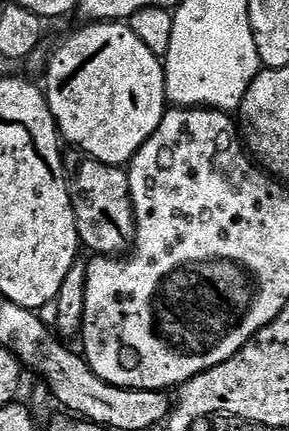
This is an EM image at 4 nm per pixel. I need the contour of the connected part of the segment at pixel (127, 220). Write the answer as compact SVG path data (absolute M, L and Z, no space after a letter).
M82 158L82 163L78 165L77 172L72 172L71 187L73 196L73 212L77 218L77 238L80 246L85 247L97 257L117 257L128 252L133 246L133 238L137 232L135 225L135 213L133 212L133 202L129 192L128 174L120 167L112 167L98 159Z

